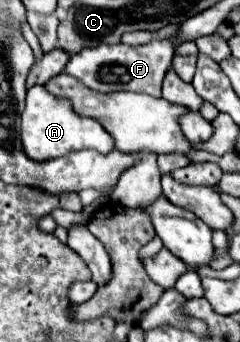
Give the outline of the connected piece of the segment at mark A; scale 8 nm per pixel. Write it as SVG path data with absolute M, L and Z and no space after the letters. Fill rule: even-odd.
M32 87L26 95L26 109L22 113L20 139L26 157L32 161L50 161L80 149L98 149L100 153L108 153L114 149L112 137L92 119L80 119L64 99L56 99L48 95L44 87Z

